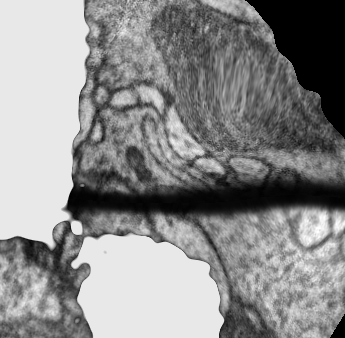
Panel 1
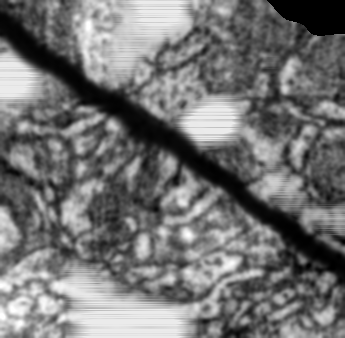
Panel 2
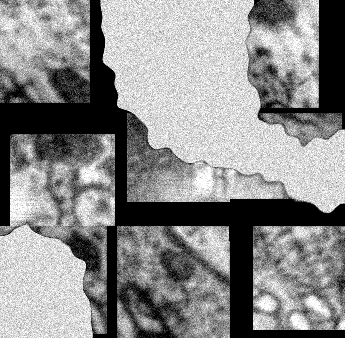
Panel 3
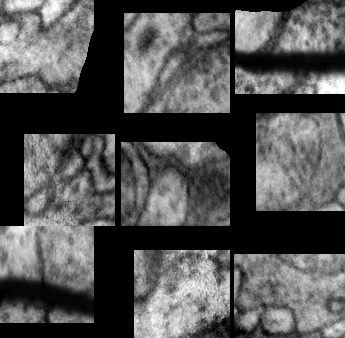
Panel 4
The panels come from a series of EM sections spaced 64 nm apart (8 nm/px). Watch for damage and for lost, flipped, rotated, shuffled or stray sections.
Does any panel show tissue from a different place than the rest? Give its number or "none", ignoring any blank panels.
2

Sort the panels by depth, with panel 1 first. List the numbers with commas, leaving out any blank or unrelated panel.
1, 3, 4

